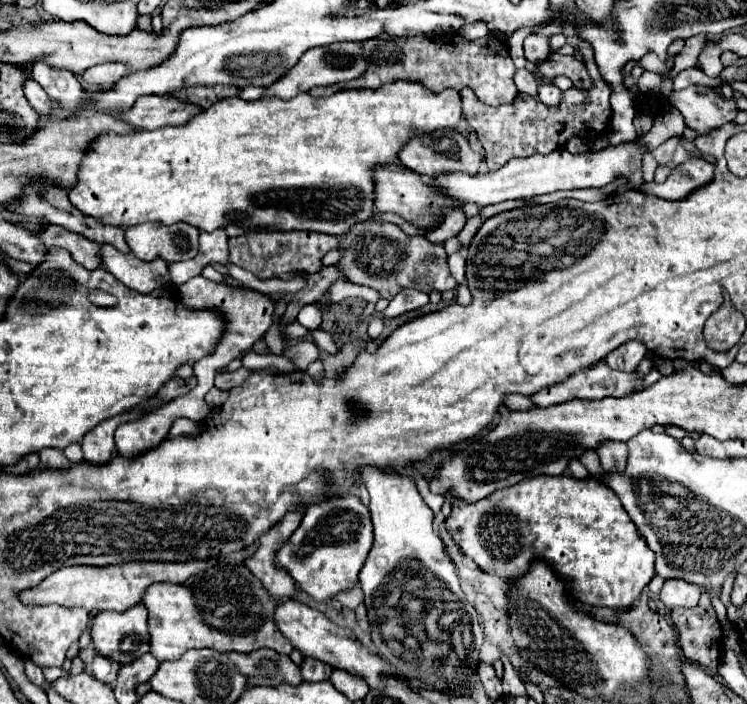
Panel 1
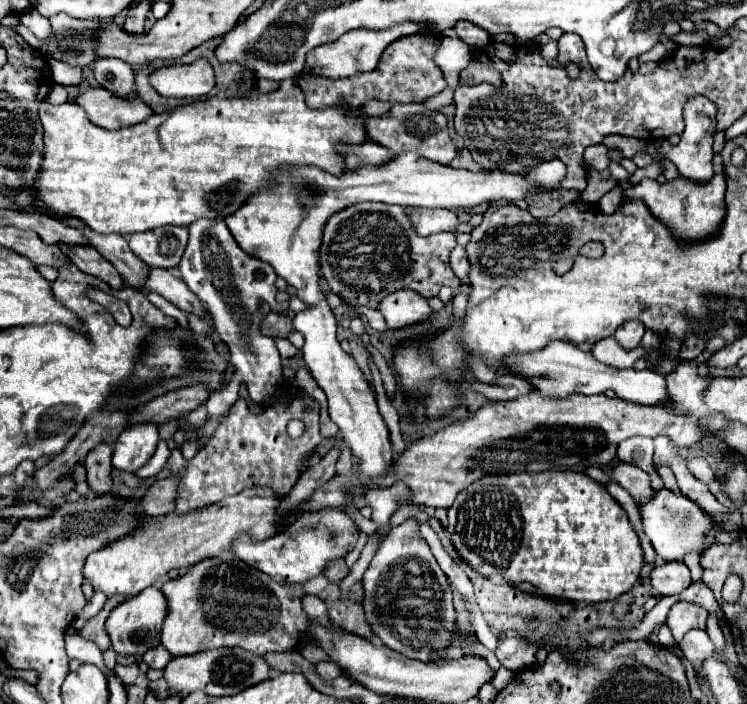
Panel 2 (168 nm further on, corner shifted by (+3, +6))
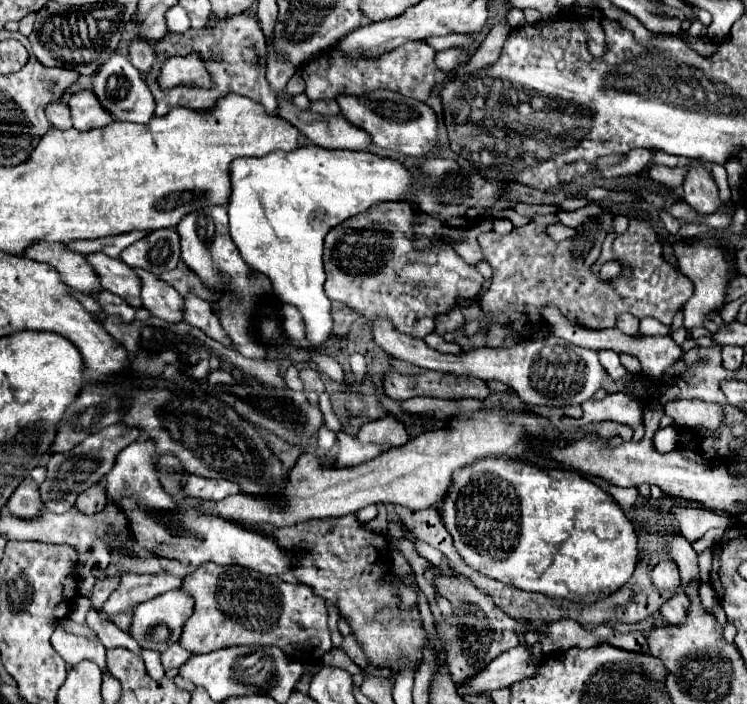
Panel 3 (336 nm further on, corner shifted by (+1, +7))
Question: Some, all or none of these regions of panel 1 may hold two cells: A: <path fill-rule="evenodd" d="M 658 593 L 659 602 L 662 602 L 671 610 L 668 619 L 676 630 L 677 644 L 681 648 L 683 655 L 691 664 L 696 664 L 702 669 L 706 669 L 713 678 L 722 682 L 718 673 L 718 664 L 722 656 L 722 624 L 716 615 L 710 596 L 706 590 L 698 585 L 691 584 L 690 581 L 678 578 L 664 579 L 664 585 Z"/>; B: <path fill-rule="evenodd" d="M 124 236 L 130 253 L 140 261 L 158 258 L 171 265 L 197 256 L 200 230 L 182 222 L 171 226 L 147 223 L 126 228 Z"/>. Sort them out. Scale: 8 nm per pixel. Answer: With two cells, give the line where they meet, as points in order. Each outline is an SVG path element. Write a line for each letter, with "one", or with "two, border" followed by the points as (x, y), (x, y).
A: two, border (703, 590), (694, 606), (674, 607), (671, 610)
B: one

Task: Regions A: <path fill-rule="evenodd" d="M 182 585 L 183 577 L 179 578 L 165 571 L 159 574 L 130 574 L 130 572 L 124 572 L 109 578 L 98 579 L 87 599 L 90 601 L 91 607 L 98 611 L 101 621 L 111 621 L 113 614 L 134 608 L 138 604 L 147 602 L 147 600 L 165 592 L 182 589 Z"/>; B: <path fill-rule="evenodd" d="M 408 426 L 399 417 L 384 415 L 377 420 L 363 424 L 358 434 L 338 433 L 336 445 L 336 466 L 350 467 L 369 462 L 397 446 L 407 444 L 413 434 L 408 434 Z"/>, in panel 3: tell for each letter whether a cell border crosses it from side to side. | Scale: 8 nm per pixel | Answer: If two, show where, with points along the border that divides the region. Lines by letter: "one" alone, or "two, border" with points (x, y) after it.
A: two, border (120, 574), (117, 588), (106, 599), (99, 613)
B: one

